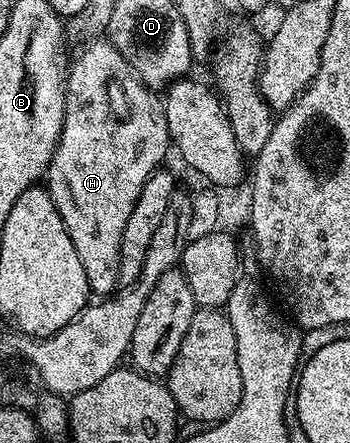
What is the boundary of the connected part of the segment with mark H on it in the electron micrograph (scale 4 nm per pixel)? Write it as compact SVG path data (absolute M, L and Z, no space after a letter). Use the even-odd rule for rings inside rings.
M88 42L91 43L87 51L69 66L65 78L65 120L51 163L47 165L45 189L55 201L57 212L69 232L69 240L73 240L73 248L77 248L77 256L81 256L81 268L85 268L85 280L92 295L107 296L117 286L121 232L125 232L125 224L129 224L129 215L133 213L133 204L137 204L137 196L141 196L141 188L145 188L145 180L149 180L151 173L160 169L168 157L163 142L171 146L173 139L167 127L164 99L160 95L158 98L155 95L158 93L140 82L138 77L131 78L131 74L127 74L127 66L123 66L126 60L112 42ZM111 94L123 94L123 106L118 106Z

